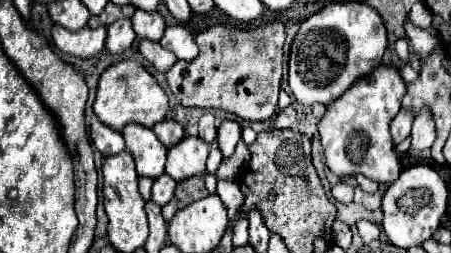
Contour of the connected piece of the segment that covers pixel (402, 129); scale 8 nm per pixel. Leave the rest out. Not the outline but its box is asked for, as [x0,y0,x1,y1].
[389,110,413,146]

